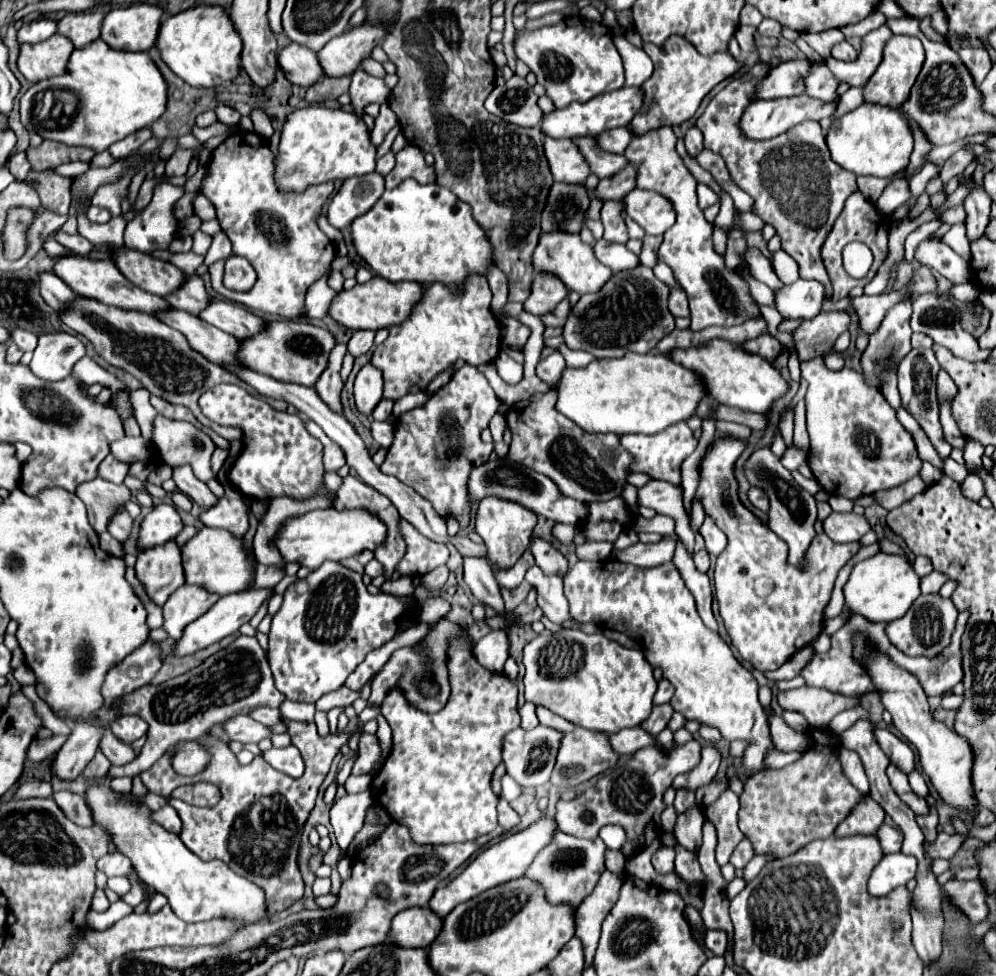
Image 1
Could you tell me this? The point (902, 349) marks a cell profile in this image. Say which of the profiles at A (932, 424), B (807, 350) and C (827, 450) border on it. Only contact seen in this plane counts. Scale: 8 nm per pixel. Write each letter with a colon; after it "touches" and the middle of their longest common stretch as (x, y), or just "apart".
A: touches (902, 357)
B: apart
C: touches (866, 379)

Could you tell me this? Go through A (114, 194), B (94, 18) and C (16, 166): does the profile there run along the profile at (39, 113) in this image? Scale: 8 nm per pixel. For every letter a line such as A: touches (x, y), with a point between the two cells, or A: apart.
A: apart
B: touches (88, 43)
C: apart

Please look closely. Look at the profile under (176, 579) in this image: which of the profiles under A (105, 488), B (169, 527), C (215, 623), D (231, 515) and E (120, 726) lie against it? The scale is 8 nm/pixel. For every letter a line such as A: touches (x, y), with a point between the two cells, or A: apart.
A: apart
B: touches (157, 544)
C: apart
D: apart
E: apart

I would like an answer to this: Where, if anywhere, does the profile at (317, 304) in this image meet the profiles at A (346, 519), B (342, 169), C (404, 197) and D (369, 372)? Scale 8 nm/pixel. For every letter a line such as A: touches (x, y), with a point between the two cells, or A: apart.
A: apart
B: apart
C: apart
D: apart

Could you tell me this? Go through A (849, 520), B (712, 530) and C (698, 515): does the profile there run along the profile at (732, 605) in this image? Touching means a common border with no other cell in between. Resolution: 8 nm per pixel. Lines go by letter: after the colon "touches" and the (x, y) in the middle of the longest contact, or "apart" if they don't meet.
A: touches (838, 541)
B: touches (721, 531)
C: touches (701, 505)

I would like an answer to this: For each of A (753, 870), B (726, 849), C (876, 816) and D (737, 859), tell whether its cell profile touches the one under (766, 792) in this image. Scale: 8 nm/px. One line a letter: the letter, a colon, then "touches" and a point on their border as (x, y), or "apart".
A: touches (763, 856)
B: touches (738, 818)
C: touches (849, 814)
D: touches (751, 845)

